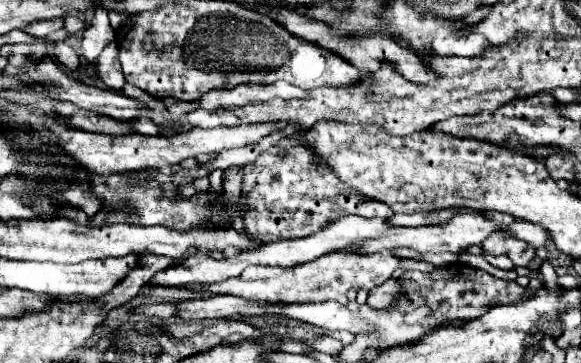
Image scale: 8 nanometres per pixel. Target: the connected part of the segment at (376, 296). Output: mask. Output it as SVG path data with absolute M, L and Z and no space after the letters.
M390 277L386 283L370 289L366 303L376 311L388 311L388 307L392 307L396 299L400 299L400 279Z

